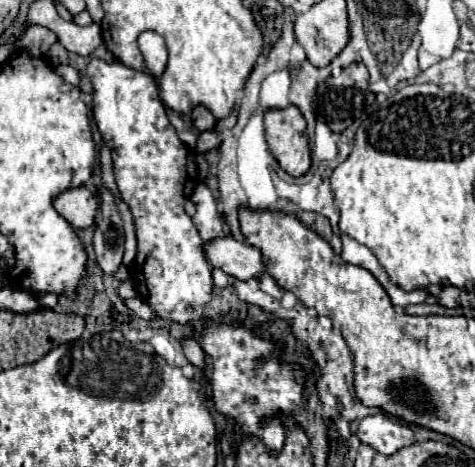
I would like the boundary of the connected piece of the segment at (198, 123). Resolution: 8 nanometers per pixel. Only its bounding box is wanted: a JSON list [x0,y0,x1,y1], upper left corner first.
[191,106,215,132]

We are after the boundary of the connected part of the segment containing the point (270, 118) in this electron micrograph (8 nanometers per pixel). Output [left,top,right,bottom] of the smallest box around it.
[265,106,311,176]

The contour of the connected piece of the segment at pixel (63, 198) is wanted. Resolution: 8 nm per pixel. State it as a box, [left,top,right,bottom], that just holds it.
[55,186,97,228]

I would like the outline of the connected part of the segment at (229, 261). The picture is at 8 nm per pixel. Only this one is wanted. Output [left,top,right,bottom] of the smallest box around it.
[203,236,263,280]

